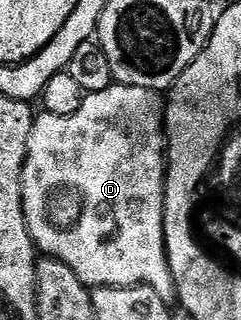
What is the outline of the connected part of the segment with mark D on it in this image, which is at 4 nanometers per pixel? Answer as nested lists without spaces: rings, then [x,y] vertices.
[[[112,82],[101,93],[84,94],[81,109],[69,113],[69,117],[57,117],[46,113],[35,115],[35,124],[27,138],[27,155],[23,161],[23,175],[19,179],[19,197],[23,205],[23,217],[27,233],[36,252],[46,258],[56,259],[69,267],[88,288],[96,287],[148,287],[165,300],[176,298],[175,282],[167,260],[167,246],[163,232],[163,190],[167,188],[167,161],[165,158],[165,103],[160,92],[137,89],[133,85]]]

